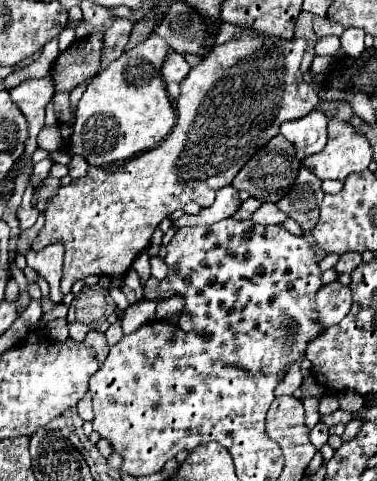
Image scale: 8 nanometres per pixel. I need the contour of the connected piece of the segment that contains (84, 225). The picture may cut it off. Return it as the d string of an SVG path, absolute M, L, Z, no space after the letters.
M241 26L239 36L227 40L221 46L215 46L181 80L181 92L175 100L177 124L157 148L135 156L117 170L90 166L84 177L59 188L59 192L47 205L45 226L33 241L31 249L40 250L55 240L61 240L65 244L63 277L60 283L63 295L71 292L75 280L83 280L89 274L105 274L111 278L125 276L133 260L149 246L157 224L165 216L187 206L189 202L197 202L205 208L211 206L215 200L215 192L233 182L243 164L255 154L257 148L265 146L279 132L279 126L283 122L303 118L315 106L319 106L321 98L317 96L315 88L305 84L299 72L305 44L305 38L285 40L277 36L263 36L253 28Z

